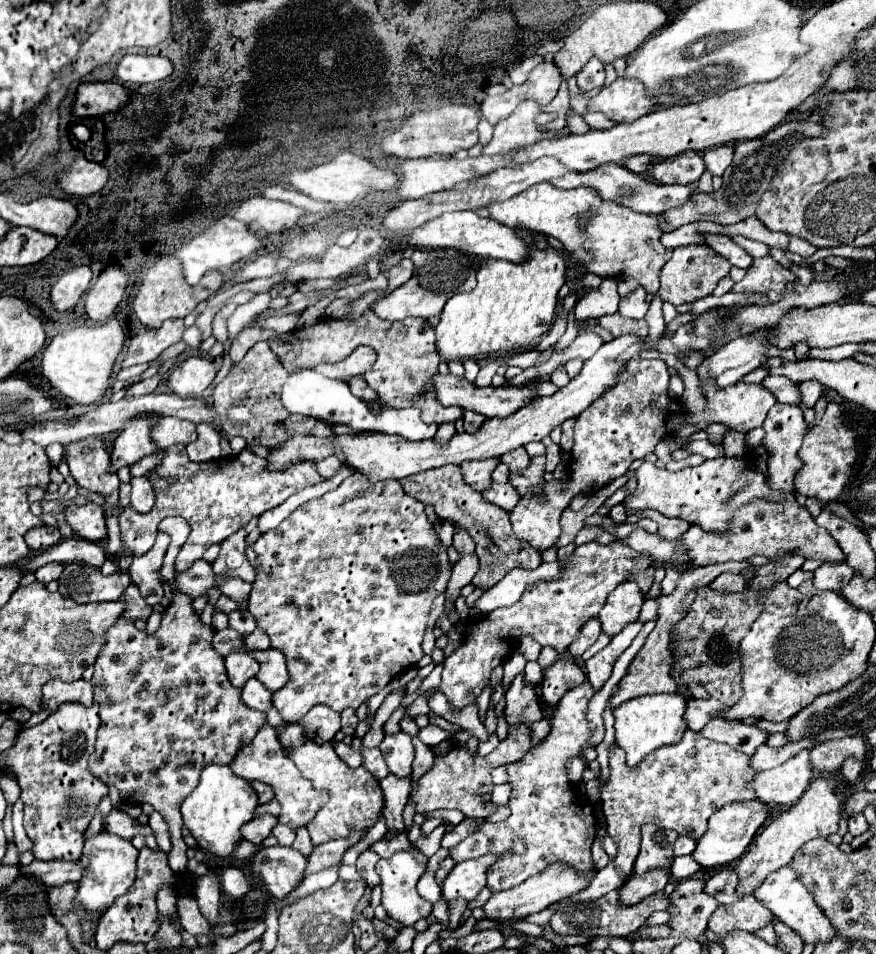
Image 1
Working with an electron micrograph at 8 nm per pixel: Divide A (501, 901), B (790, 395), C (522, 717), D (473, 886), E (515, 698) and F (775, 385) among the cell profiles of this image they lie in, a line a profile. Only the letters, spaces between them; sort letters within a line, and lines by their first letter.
A
B F
C E
D

